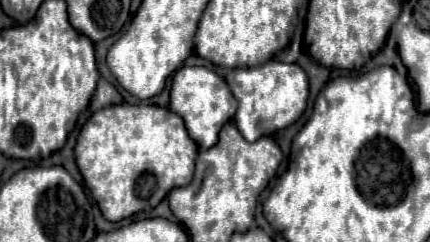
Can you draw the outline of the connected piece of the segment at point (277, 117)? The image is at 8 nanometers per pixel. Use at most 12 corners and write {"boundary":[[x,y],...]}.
{"boundary":[[272,59],[229,70],[247,142],[307,108],[307,74]]}

